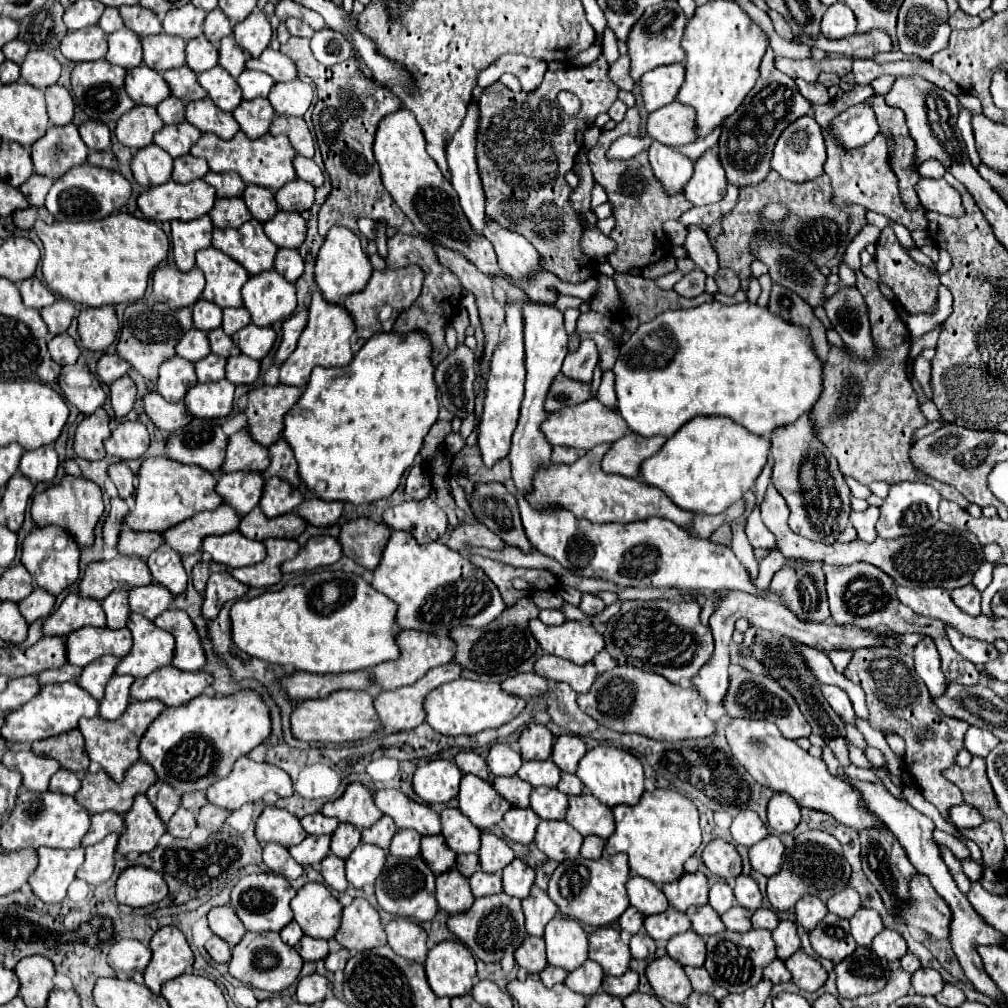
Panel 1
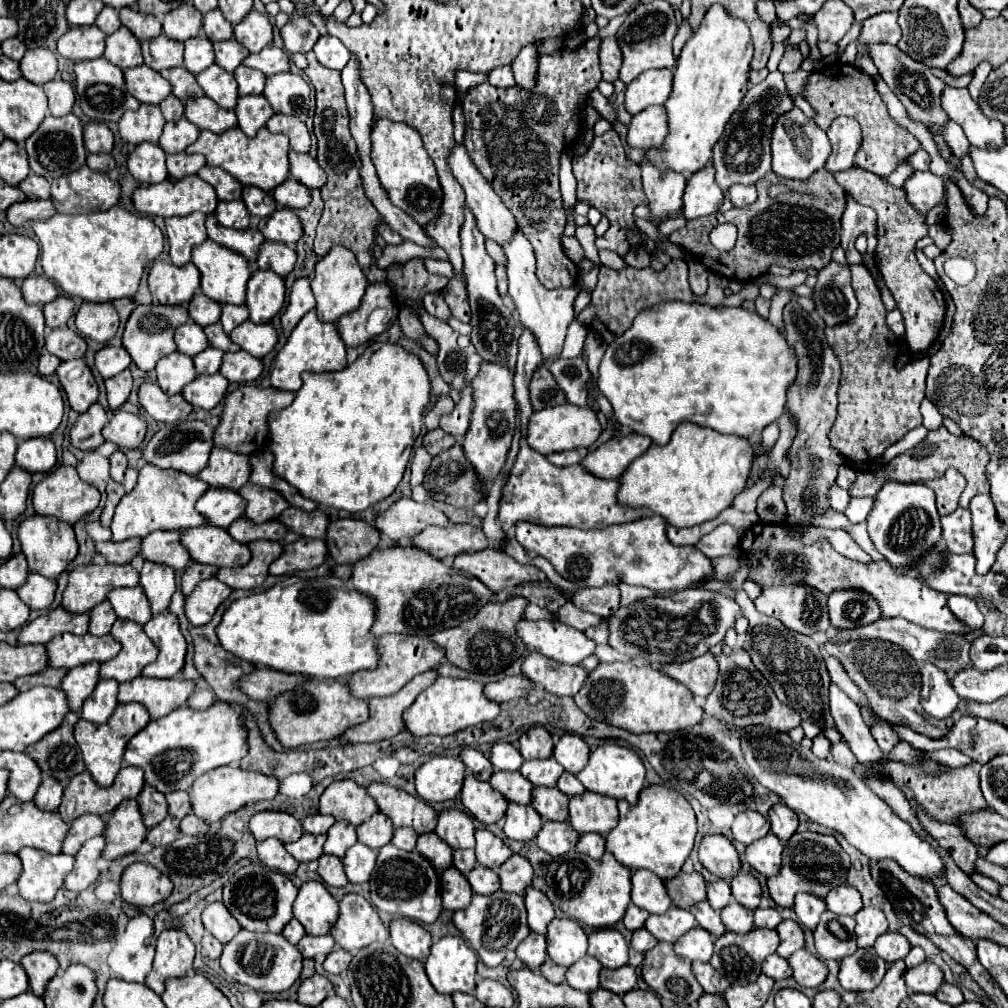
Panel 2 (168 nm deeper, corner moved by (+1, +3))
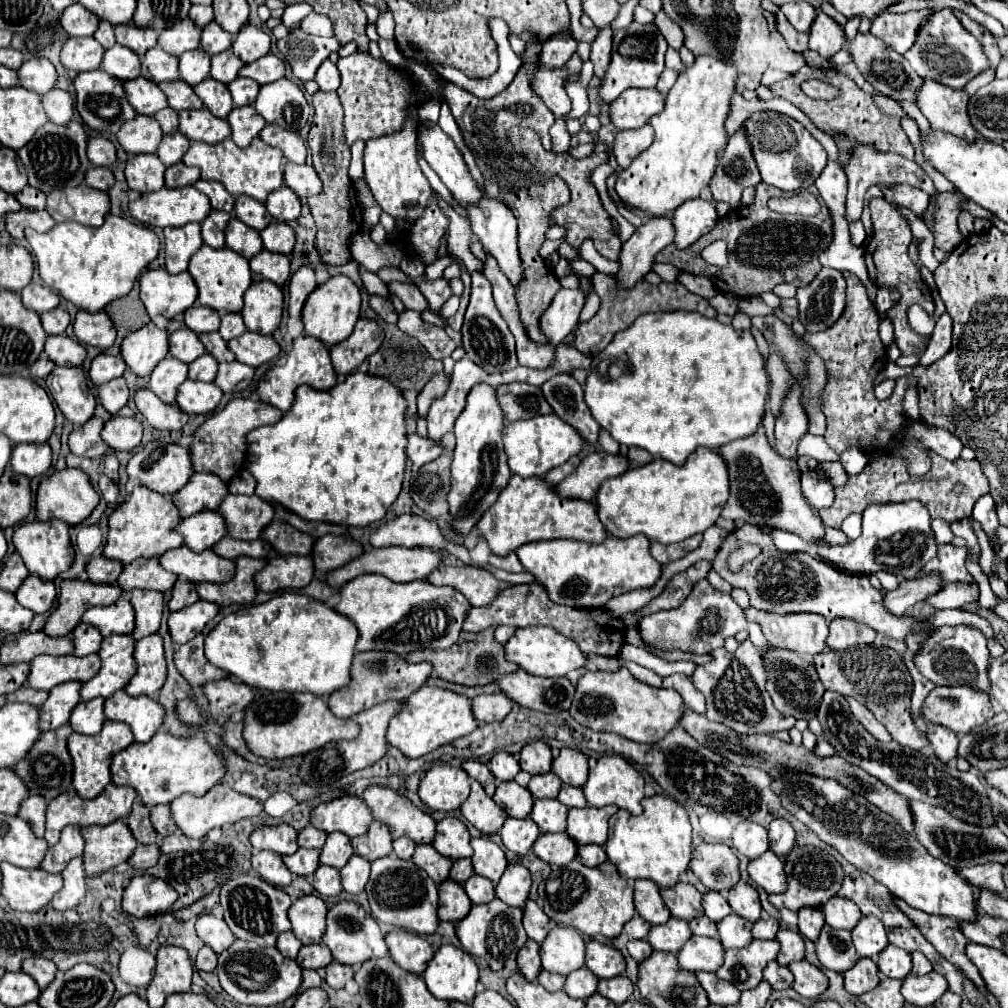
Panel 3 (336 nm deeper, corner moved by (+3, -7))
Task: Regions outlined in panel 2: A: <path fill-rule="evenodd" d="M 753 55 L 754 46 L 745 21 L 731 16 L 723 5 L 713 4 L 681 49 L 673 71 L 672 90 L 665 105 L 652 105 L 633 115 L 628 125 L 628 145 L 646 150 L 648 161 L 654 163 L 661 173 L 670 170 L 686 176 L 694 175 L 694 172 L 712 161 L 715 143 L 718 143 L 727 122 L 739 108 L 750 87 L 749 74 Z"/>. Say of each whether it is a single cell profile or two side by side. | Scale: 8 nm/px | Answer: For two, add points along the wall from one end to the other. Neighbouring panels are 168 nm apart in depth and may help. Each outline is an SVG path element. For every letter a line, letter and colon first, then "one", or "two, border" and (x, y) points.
A: two, border (664, 105), (667, 116), (666, 136), (661, 144), (651, 147), (647, 151)

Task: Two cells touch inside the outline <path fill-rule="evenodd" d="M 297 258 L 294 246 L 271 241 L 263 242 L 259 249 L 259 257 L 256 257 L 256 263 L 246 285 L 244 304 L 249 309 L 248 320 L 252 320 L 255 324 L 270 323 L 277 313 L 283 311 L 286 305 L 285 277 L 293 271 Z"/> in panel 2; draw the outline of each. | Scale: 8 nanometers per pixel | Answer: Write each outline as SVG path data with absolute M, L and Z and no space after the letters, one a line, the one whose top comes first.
M265 241L259 249L259 257L256 257L254 268L272 270L285 279L293 271L297 258L297 251L294 246Z
M253 268L246 285L245 306L255 324L270 323L286 305L285 279L272 270Z

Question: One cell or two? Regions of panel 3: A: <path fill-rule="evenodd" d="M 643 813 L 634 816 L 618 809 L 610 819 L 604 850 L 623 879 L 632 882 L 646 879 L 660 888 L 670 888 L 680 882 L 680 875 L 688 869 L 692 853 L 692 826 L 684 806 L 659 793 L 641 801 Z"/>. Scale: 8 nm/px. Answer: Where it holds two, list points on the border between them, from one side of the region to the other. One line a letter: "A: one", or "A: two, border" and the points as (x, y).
A: one

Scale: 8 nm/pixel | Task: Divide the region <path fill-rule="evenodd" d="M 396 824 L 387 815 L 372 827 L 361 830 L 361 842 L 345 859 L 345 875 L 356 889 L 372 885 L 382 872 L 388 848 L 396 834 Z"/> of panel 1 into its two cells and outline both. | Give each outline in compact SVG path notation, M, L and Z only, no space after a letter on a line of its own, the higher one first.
M383 815L372 827L361 830L361 842L376 845L388 852L396 830L393 820L389 816Z
M360 842L345 859L345 875L348 883L356 889L372 885L382 872L387 851L369 843Z

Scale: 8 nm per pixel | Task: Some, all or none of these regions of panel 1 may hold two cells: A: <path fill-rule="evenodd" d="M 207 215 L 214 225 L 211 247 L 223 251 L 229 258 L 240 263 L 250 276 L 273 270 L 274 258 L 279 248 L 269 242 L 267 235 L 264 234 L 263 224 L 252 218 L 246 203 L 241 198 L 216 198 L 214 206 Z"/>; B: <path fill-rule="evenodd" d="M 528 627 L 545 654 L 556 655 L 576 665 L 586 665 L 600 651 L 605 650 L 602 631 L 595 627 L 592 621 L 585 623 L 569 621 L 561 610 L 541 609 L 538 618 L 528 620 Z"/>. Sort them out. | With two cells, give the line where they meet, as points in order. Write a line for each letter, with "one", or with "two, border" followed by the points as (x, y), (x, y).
A: two, border (251, 218), (236, 227), (214, 228)
B: two, border (538, 618), (546, 624), (561, 624), (566, 619)

